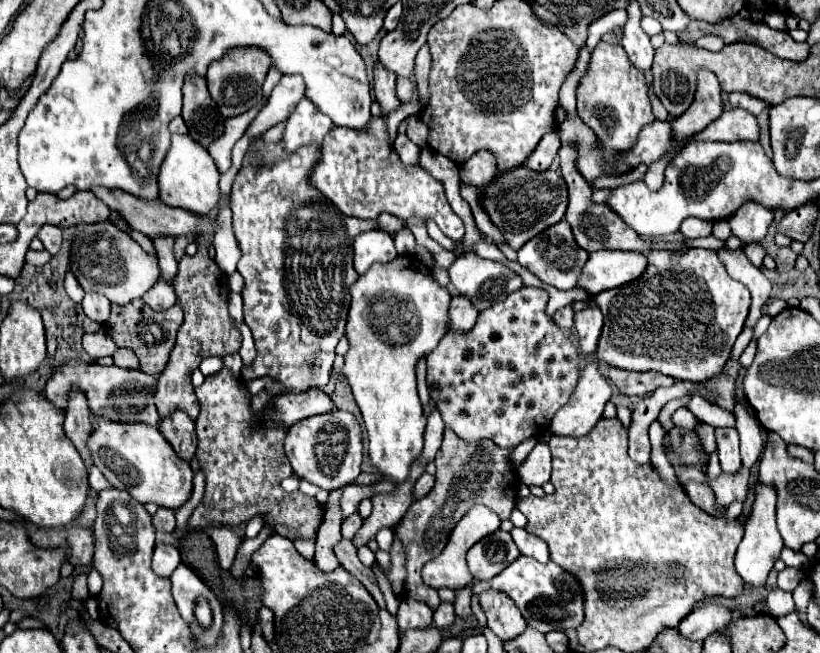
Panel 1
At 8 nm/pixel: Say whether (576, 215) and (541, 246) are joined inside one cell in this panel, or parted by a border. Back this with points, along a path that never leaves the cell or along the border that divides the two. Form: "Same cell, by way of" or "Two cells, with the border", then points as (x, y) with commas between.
Two cells, with the border (564, 218), (569, 223), (569, 226), (572, 228), (572, 233), (574, 234), (574, 237), (576, 238), (578, 245), (582, 249), (588, 251), (589, 254)

